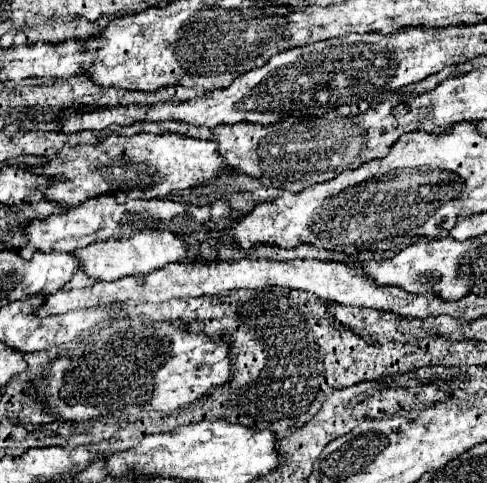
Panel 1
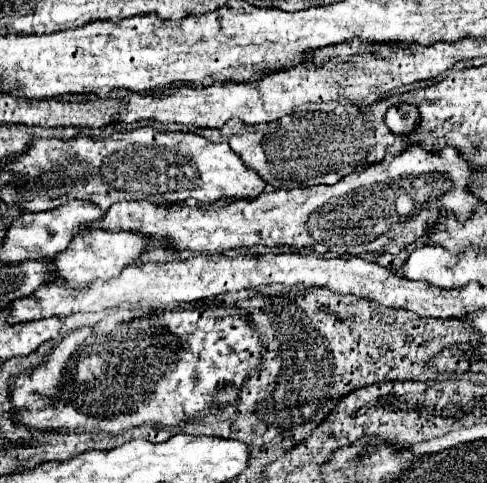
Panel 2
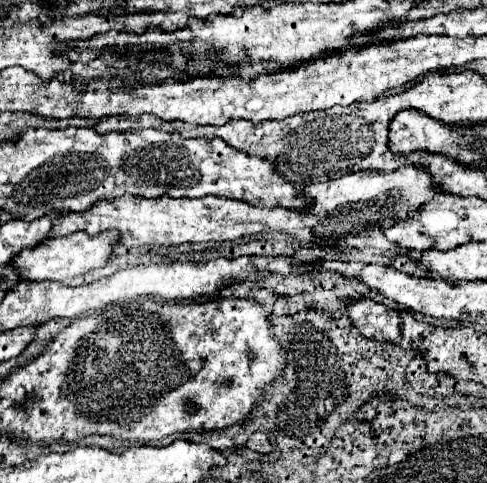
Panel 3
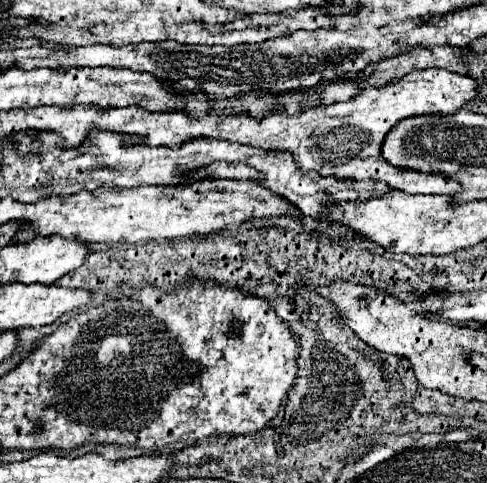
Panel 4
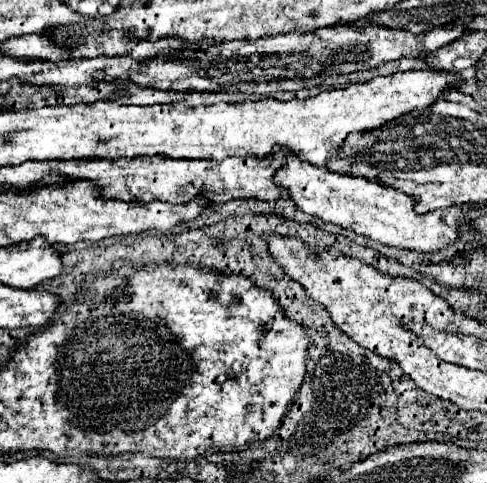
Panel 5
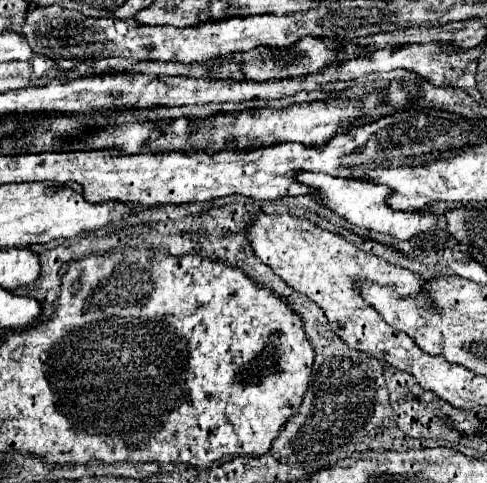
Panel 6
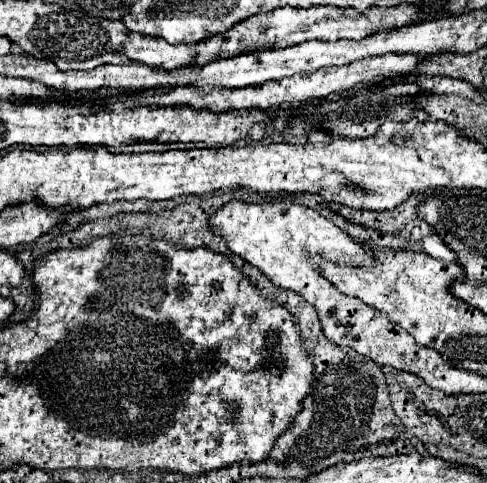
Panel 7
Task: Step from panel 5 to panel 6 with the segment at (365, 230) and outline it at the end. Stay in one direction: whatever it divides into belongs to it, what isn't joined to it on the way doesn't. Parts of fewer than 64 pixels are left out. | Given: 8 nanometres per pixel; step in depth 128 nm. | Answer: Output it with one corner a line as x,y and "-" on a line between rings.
296,172
296,180
300,184
306,184
314,190
312,200
318,204
326,206
332,210
336,216
344,218
346,222
358,226
358,228
368,228
380,234
390,234
398,240
410,240
416,236
424,236
432,232
438,224
438,218
430,212
400,212
392,210
388,206
388,198
392,196
392,190
386,188
384,184
374,184
366,180
348,180
348,178
334,178
328,174
316,174
316,172

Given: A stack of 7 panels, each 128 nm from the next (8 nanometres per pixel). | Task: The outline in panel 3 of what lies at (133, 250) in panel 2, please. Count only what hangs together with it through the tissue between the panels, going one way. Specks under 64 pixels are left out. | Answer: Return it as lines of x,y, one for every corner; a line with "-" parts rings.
110,230
102,232
100,236
88,236
86,232
74,232
72,236
66,238
52,238
48,240
48,246
44,248
32,248
28,252
22,252
16,256
16,268
24,272
24,280
52,280
52,282
64,282
68,278
84,276
90,270
106,266
106,262
112,258
114,248
120,244
120,232

